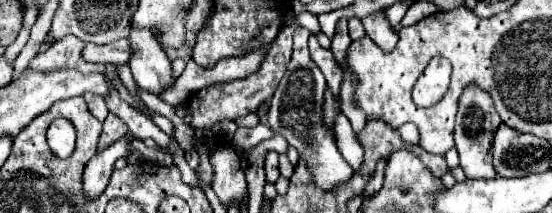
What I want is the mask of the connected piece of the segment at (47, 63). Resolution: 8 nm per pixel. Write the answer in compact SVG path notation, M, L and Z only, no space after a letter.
M66 36L64 40L52 44L48 50L40 52L30 62L28 68L34 72L54 72L60 68L74 68L82 74L102 74L108 80L110 76L106 68L88 68L88 62L82 58L82 50L84 50L82 40L76 40L76 36Z

